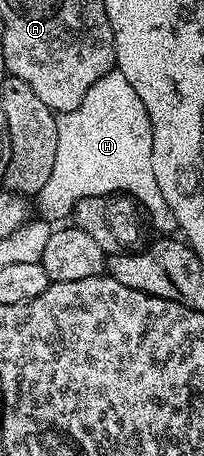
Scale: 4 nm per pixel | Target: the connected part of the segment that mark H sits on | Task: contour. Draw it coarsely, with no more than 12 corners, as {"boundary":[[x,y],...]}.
{"boundary":[[114,70],[60,113],[35,197],[61,222],[80,199],[128,194],[178,231],[143,98]]}

